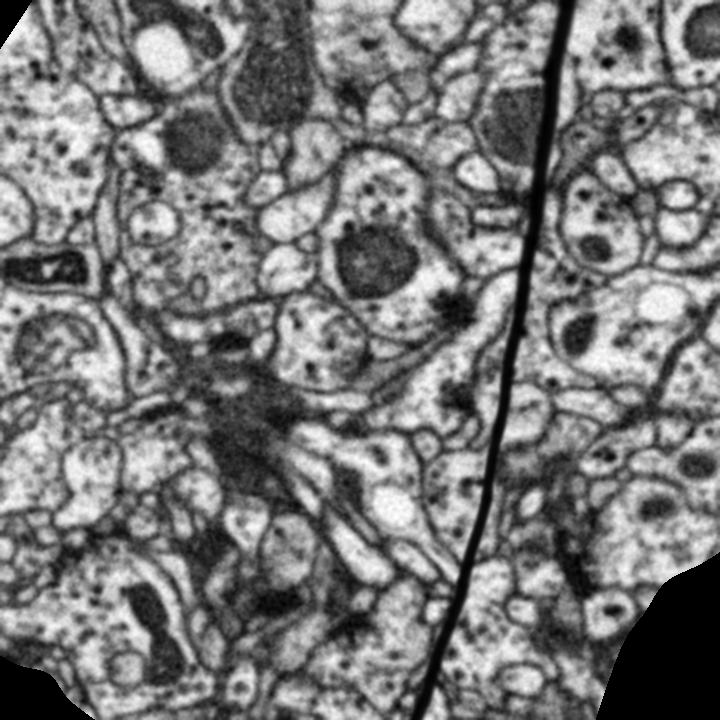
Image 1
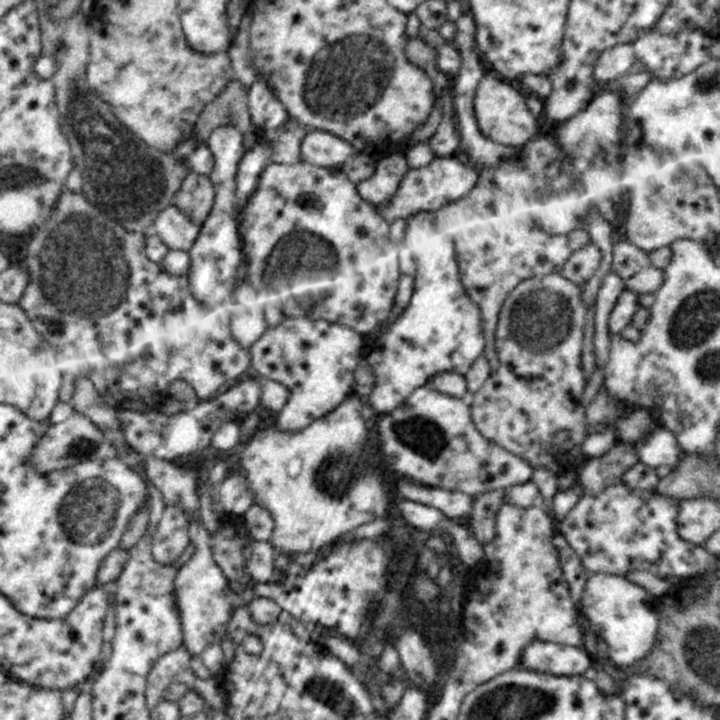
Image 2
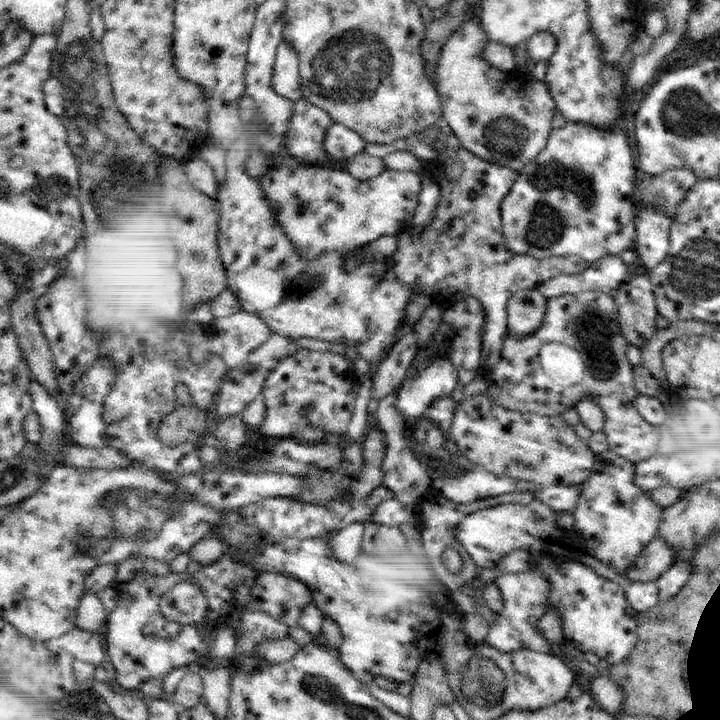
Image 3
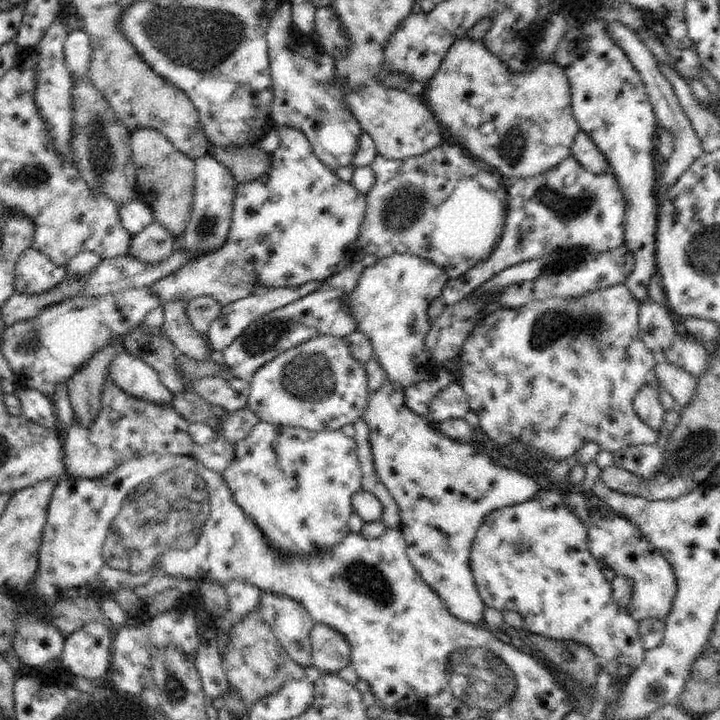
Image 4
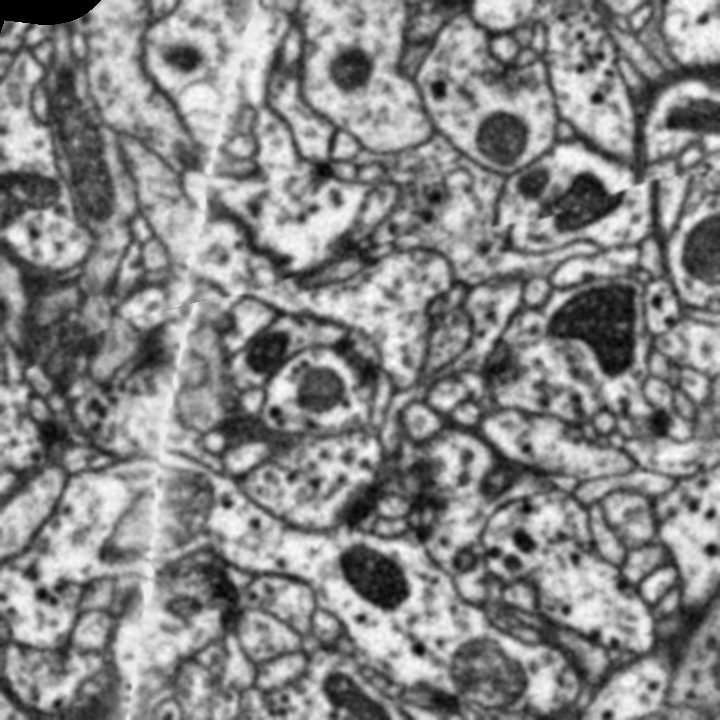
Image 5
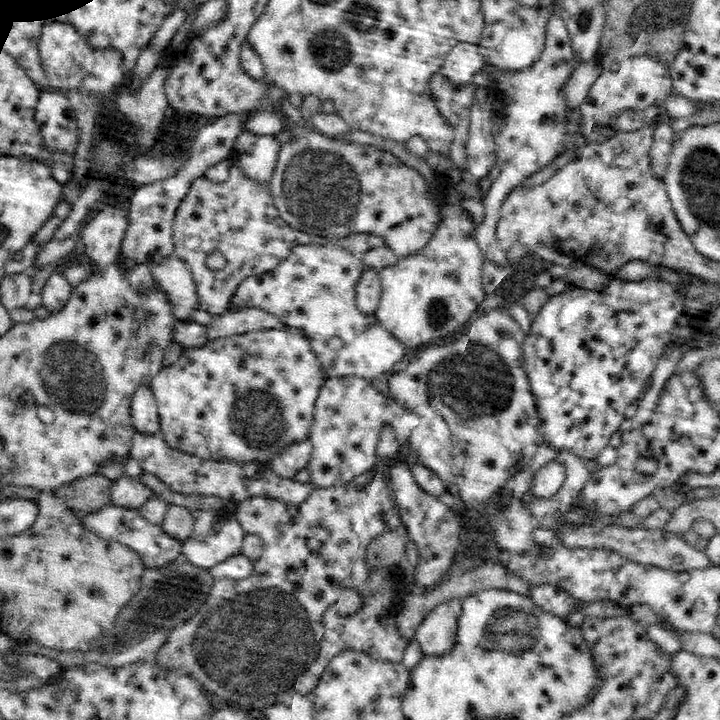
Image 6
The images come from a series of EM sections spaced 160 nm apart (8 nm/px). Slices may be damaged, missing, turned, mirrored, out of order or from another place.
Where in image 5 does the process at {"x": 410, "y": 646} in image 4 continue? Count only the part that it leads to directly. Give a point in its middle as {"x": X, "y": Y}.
{"x": 402, "y": 611}

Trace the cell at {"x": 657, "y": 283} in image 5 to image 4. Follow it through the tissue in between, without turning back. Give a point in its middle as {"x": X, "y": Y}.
{"x": 658, "y": 329}

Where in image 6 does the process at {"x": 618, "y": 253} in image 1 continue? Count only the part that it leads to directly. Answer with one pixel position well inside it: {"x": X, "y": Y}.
{"x": 86, "y": 363}

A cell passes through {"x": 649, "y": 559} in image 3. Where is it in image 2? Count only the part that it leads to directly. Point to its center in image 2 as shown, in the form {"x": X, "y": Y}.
{"x": 700, "y": 518}

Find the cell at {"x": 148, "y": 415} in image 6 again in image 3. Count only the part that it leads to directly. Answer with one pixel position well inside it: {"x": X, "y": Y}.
{"x": 342, "y": 143}

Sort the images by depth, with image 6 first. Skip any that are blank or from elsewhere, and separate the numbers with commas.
6, 2, 1, 3, 5, 4

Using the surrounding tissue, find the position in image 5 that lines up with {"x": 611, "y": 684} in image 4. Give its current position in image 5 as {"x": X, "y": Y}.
{"x": 618, "y": 674}

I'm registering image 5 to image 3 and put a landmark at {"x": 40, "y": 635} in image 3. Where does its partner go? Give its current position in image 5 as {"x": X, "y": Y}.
{"x": 47, "y": 639}

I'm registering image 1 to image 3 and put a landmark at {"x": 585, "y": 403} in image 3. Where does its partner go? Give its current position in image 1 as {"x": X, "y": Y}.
{"x": 515, "y": 514}

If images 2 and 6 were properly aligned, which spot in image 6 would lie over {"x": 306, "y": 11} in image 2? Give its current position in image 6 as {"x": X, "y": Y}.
{"x": 6, "y": 414}

